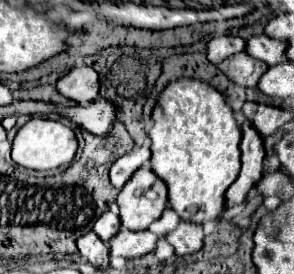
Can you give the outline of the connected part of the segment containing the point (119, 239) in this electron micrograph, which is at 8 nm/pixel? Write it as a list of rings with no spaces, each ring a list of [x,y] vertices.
[[[126,228],[120,230],[110,240],[110,256],[122,256],[122,258],[138,258],[156,248],[158,238],[150,232],[128,232]]]

